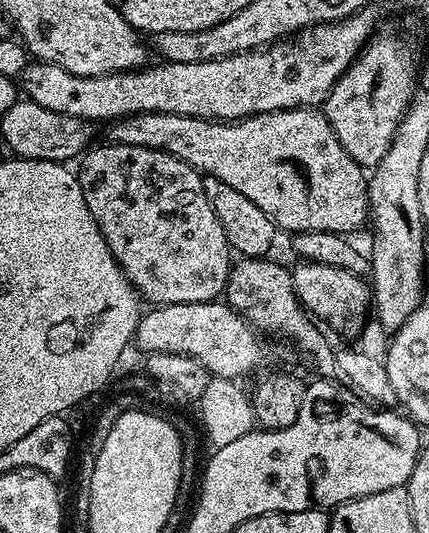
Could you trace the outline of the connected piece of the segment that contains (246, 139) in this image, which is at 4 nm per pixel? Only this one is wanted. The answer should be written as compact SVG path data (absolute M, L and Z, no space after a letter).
M304 106L302 108L281 108L278 112L266 112L265 114L257 114L256 116L247 116L243 120L233 120L224 122L222 120L198 120L197 118L189 118L188 116L178 116L177 114L169 114L168 112L141 112L134 116L122 117L110 125L111 136L110 143L128 144L129 146L145 146L153 150L162 150L173 154L177 158L181 158L181 162L191 165L196 172L203 176L216 176L221 178L221 182L233 186L233 190L237 190L241 194L245 194L245 198L249 198L249 202L254 202L257 206L261 206L261 210L265 210L265 214L269 214L269 218L275 223L276 229L283 228L290 234L298 234L301 232L338 232L340 234L352 234L364 223L369 220L369 209L371 203L367 197L368 173L357 162L353 162L353 158L349 158L349 154L345 154L345 146L341 146L341 142L337 142L337 134L333 134L333 126L327 121L326 111L320 110L315 106Z

